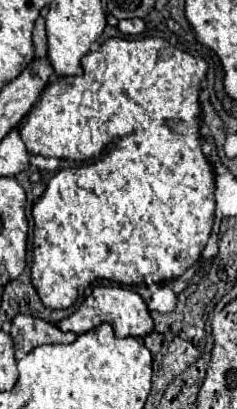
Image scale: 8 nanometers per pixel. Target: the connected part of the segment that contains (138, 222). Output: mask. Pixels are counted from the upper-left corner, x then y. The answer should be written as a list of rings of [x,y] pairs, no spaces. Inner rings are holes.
[[[156,36],[108,38],[98,50],[88,52],[82,58],[82,70],[82,76],[52,80],[28,112],[20,130],[24,144],[32,154],[68,158],[79,163],[75,168],[60,170],[32,207],[34,256],[30,265],[31,282],[44,306],[54,310],[72,306],[94,280],[132,286],[142,282],[160,284],[182,276],[200,258],[214,224],[214,172],[202,154],[198,102],[200,82],[206,76],[208,62],[200,56],[190,56]],[[110,140],[116,145],[108,154],[102,155]],[[98,154],[101,154],[101,160],[80,165],[82,160]]]

